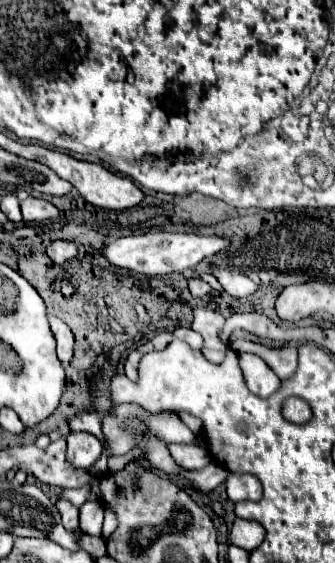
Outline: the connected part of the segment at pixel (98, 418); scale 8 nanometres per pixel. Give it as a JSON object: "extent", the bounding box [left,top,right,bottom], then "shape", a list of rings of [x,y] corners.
{"extent":[68,411,102,441],"shape":[[[92,411],[92,413],[78,413],[78,415],[74,415],[72,419],[68,419],[70,431],[88,431],[88,433],[94,433],[94,435],[102,441],[100,423],[102,423],[102,415],[100,415],[98,411]]]}

